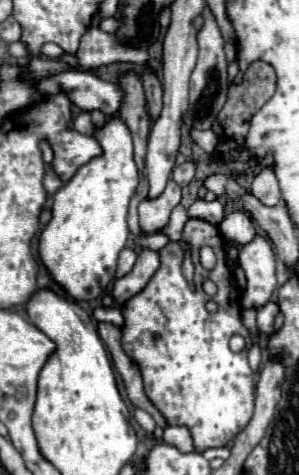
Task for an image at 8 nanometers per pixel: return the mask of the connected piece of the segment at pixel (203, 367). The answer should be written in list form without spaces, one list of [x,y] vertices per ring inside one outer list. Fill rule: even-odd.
[[[191,217],[185,223],[181,241],[169,241],[167,247],[159,251],[159,259],[159,271],[155,271],[147,287],[121,307],[125,319],[121,327],[123,351],[139,367],[145,393],[167,419],[167,425],[187,427],[197,453],[203,453],[209,447],[225,447],[253,415],[255,383],[247,363],[247,349],[239,353],[229,349],[231,335],[243,335],[247,347],[251,347],[251,337],[241,323],[241,289],[233,281],[233,271],[227,267],[223,235],[217,225]],[[185,243],[191,243],[195,291],[191,291],[181,273]],[[203,245],[209,245],[217,257],[217,265],[211,271],[203,269],[199,263],[199,249]],[[205,279],[211,279],[217,285],[213,297],[201,289]],[[211,299],[219,305],[217,313],[205,309],[205,303]]]

